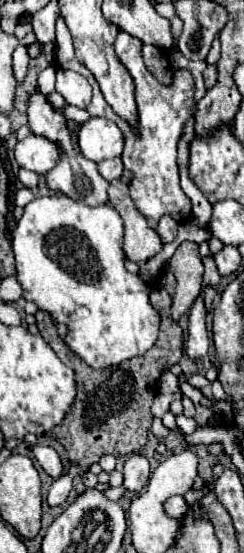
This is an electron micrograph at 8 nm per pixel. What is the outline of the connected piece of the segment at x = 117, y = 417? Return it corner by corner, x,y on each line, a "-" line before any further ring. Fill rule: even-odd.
163,271
157,277
159,283
151,283
151,295
149,301
155,311
161,315
161,333
155,341
155,345
141,357
133,357
123,361
117,367
107,369
93,369
89,367
79,355
75,355
63,339
57,335
57,327
47,311
37,311
37,327
43,335
43,339
49,343
49,347
57,353
57,357
75,371
75,383
77,383
77,397
71,405
65,419
55,425
51,431
47,431
47,437
57,439
65,451
69,463
75,463
81,467
81,471
89,471
93,463
97,463
103,455
131,455
141,453
147,443
147,433
153,421
151,405
157,395
157,381
163,371
171,369
175,363
179,363
183,355
183,331
181,327
171,319
171,299
175,295
175,279
169,271

